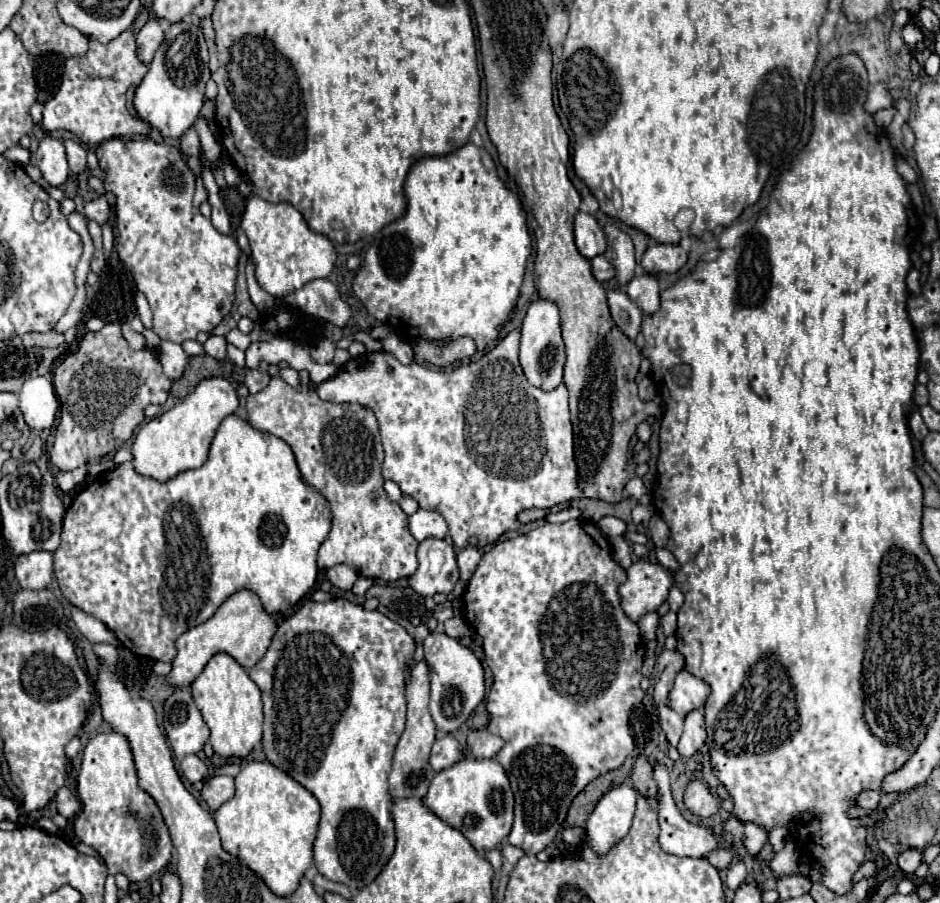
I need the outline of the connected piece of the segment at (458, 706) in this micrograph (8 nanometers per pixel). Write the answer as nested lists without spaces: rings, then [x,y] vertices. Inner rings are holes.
[[[430,633],[424,639],[424,659],[430,667],[430,715],[438,729],[454,733],[460,729],[476,705],[484,699],[484,667],[472,649],[460,645],[444,633]]]

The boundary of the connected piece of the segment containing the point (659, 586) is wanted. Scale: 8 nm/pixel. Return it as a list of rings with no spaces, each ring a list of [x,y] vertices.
[[[646,559],[634,561],[626,573],[628,579],[618,589],[622,609],[632,621],[638,621],[642,615],[656,611],[666,601],[674,579],[666,567]]]

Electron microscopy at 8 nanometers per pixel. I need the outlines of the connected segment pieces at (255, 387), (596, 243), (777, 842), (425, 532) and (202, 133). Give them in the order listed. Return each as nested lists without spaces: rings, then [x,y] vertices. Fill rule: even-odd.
[[[246,369],[244,384],[248,387],[249,393],[258,393],[262,391],[271,380],[268,372],[259,369]]]
[[[578,213],[574,219],[574,237],[576,247],[586,259],[594,259],[596,255],[602,255],[608,247],[608,239],[598,225],[598,221],[590,213]]]
[[[776,825],[776,827],[770,831],[768,843],[770,843],[770,847],[772,847],[774,853],[780,853],[780,851],[782,851],[782,827],[780,827],[780,825]]]
[[[418,509],[412,517],[408,517],[408,527],[412,531],[412,535],[418,541],[424,541],[428,537],[436,537],[436,539],[448,539],[448,525],[444,521],[444,517],[440,513],[434,511],[426,511],[426,509]]]
[[[199,116],[193,126],[199,135],[201,146],[205,150],[206,156],[209,157],[208,159],[212,165],[216,165],[218,157],[221,155],[220,149],[222,149],[222,147],[215,140],[211,130],[207,125],[206,119],[203,116]]]

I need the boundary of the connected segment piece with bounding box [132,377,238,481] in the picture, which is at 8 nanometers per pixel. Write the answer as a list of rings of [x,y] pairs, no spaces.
[[[208,377],[202,379],[192,393],[188,393],[182,401],[178,401],[166,413],[150,419],[138,431],[132,453],[134,467],[138,473],[154,477],[156,481],[168,481],[170,477],[186,471],[198,469],[208,459],[210,443],[216,435],[218,425],[224,417],[232,415],[238,409],[238,395],[234,385],[224,377]]]

